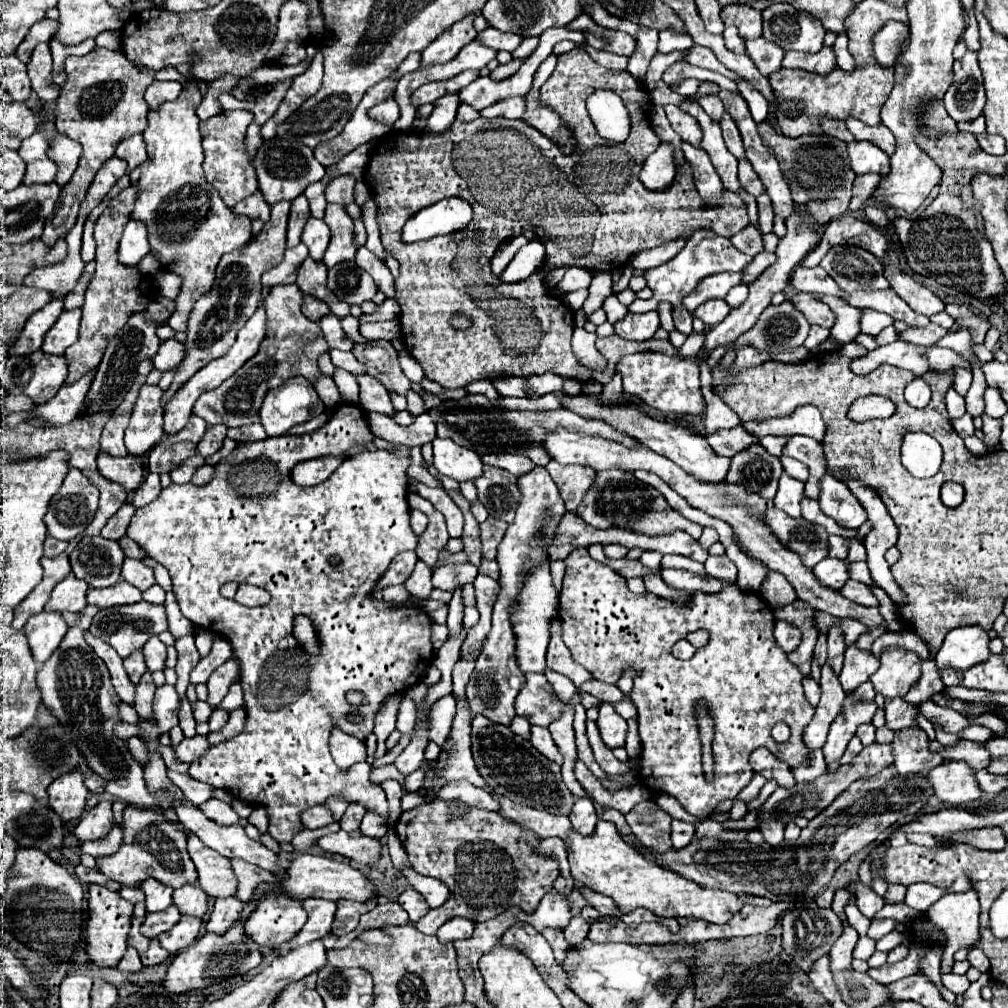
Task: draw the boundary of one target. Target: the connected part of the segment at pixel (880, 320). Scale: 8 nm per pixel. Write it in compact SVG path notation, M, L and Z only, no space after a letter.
M864 310L864 314L862 314L862 322L860 322L860 330L864 332L864 334L872 334L872 336L876 336L876 334L880 334L886 326L890 326L894 320L888 316L888 314L884 314L884 312L878 312L878 310Z

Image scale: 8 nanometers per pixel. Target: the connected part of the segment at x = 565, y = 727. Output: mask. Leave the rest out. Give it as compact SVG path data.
M571 701L571 704L566 704L562 712L562 718L552 722L548 726L556 746L560 746L560 752L564 756L564 764L562 764L562 780L568 786L568 790L574 796L586 796L586 792L582 790L582 786L578 784L578 780L574 778L574 758L576 758L576 746L574 746L574 709L573 705L577 701Z

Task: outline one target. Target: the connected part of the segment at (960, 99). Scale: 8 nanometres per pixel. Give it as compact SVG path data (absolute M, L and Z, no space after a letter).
M968 48L966 54L954 62L954 82L944 94L944 106L950 118L956 122L966 122L982 114L984 102L984 82L976 60L976 50Z

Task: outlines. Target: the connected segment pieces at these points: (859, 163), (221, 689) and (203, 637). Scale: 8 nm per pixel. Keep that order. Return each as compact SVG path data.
M856 140L850 142L848 156L850 156L850 168L856 174L876 172L886 176L890 172L890 158L870 142L856 142Z
M230 658L218 670L214 670L214 674L208 678L208 704L212 708L216 708L222 702L222 698L228 694L232 682L238 676L240 676L240 662L236 658Z
M202 630L195 636L195 645L201 657L207 656L212 647L213 635L208 630Z

